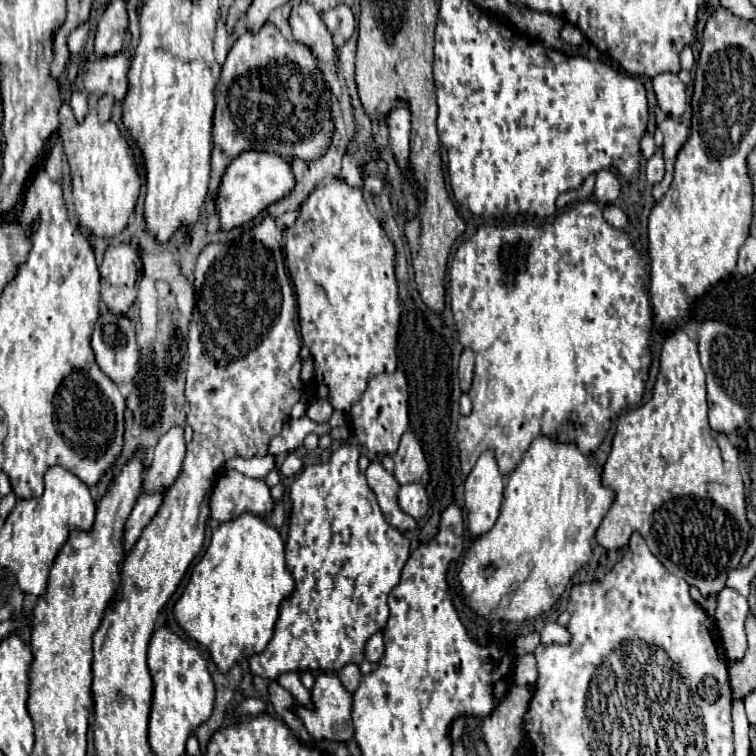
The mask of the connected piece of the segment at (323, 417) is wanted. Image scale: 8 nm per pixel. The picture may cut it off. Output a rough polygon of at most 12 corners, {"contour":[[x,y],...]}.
{"contour":[[315,400],[307,416],[317,424],[327,422],[333,408],[327,400]]}

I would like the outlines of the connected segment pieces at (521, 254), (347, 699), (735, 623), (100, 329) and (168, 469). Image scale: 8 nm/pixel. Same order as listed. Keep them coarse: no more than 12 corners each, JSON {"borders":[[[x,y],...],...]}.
{"borders":[[[581,200],[479,226],[463,476],[599,448],[651,366],[645,254]],[[335,674],[293,710],[315,740],[353,740],[351,694]],[[719,592],[715,618],[729,662],[747,650],[747,598]],[[103,310],[91,334],[99,368],[125,382],[137,374],[135,328]],[[173,426],[145,472],[145,490],[173,484],[185,458],[183,428]]]}

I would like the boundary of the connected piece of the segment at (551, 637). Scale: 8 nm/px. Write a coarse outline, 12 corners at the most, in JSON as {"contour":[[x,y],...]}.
{"contour":[[557,622],[541,630],[543,644],[569,644],[571,634]]}

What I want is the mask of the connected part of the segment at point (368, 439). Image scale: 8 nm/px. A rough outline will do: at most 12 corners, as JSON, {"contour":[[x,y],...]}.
{"contour":[[401,370],[379,374],[349,414],[373,454],[395,454],[409,430]]}

